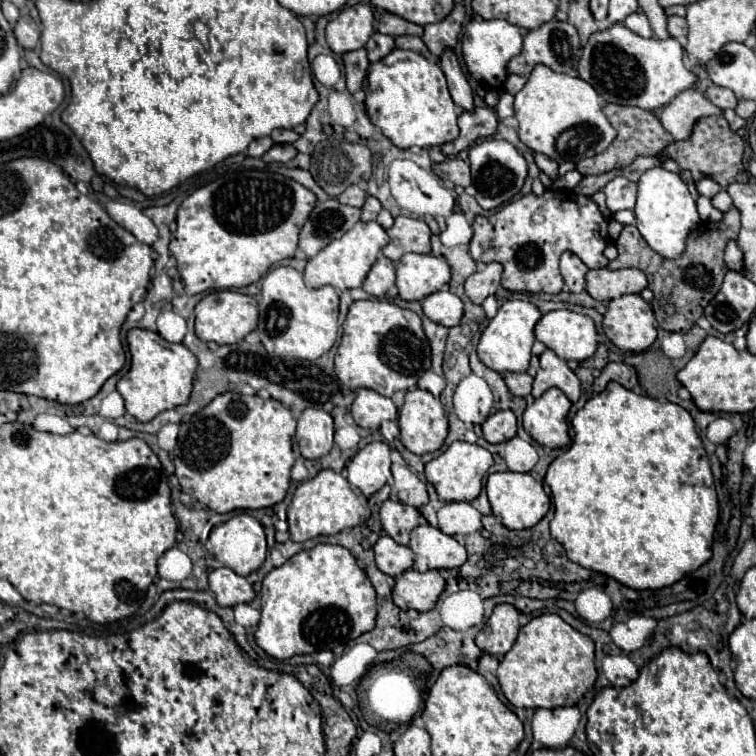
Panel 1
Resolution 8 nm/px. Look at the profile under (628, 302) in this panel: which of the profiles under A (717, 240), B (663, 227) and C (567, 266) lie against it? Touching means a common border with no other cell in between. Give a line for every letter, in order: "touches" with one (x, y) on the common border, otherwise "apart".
A: touches (654, 314)
B: apart
C: apart

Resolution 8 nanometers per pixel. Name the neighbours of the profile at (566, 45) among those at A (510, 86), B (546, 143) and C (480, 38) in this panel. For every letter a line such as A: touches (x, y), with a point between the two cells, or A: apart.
A: touches (519, 74)
B: touches (546, 66)
C: touches (514, 56)

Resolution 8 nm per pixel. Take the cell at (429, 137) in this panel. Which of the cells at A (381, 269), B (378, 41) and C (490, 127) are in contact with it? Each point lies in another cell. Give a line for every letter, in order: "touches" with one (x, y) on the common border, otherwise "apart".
A: apart
B: touches (384, 56)
C: touches (458, 130)

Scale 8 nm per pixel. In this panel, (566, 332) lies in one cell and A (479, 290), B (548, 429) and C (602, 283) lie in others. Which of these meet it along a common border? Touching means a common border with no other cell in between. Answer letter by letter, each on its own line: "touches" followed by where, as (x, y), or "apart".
A: apart
B: apart
C: apart

